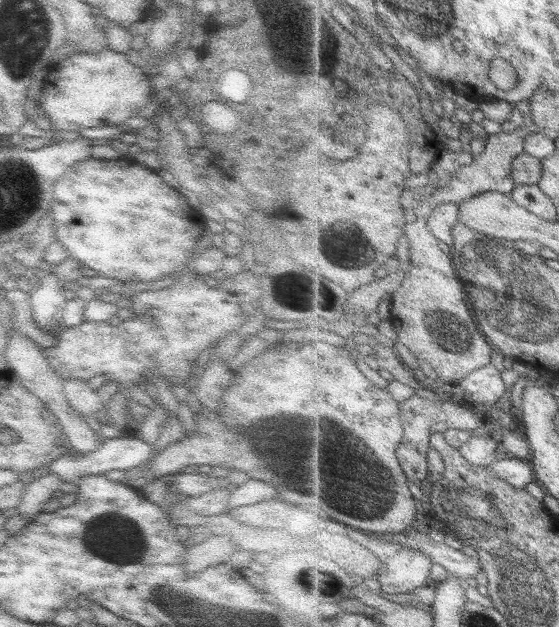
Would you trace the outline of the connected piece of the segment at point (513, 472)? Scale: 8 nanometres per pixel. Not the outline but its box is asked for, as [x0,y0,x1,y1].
[490,455,537,489]

